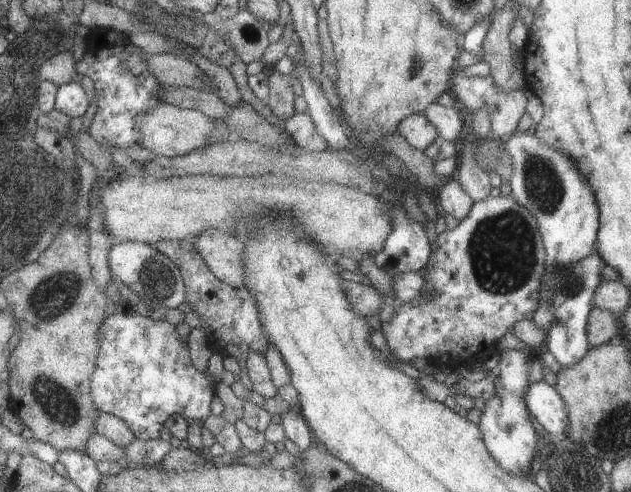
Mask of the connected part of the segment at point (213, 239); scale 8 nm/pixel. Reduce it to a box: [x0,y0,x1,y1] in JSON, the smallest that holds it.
[192,229,245,288]

